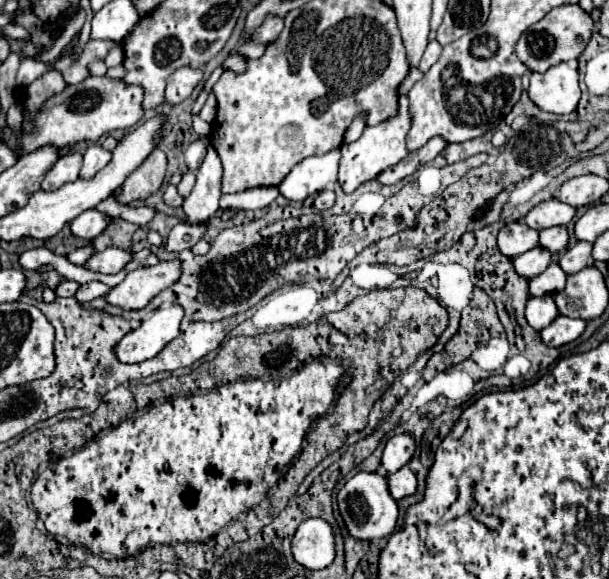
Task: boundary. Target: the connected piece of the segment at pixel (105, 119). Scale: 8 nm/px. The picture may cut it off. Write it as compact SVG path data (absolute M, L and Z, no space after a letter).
M106 75L88 77L78 85L68 85L62 93L46 101L44 109L36 115L36 129L32 133L22 133L22 153L30 153L44 145L68 147L80 141L98 141L110 131L128 129L144 115L142 99L144 89L140 85L128 85L122 79L110 79Z

